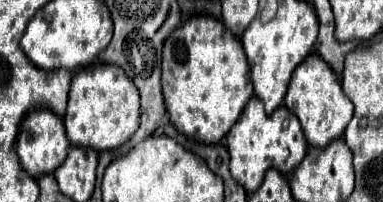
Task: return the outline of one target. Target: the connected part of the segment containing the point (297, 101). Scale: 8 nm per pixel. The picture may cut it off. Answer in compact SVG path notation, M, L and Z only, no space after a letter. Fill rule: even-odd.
M315 51L309 53L303 59L303 63L299 63L299 67L293 71L291 83L285 95L285 105L297 115L303 127L305 139L311 147L325 147L327 143L331 143L331 139L341 137L353 115L351 99L347 99L347 95L343 93L341 83L337 81L337 75Z

